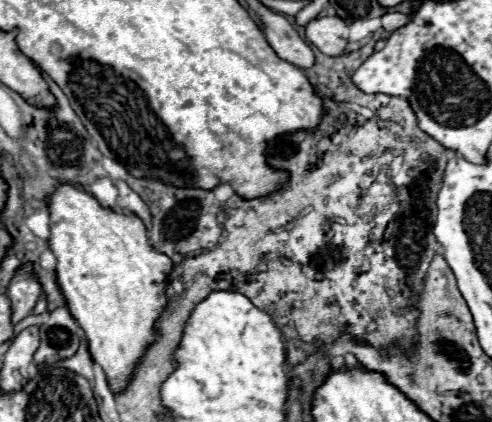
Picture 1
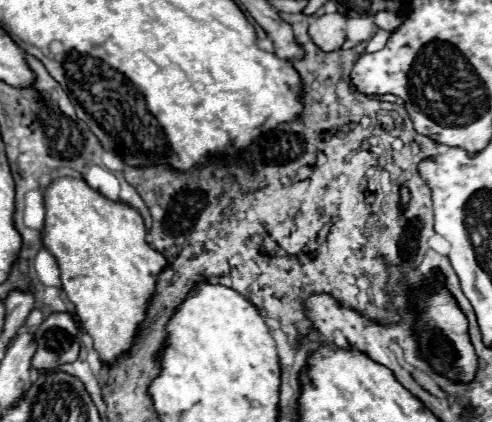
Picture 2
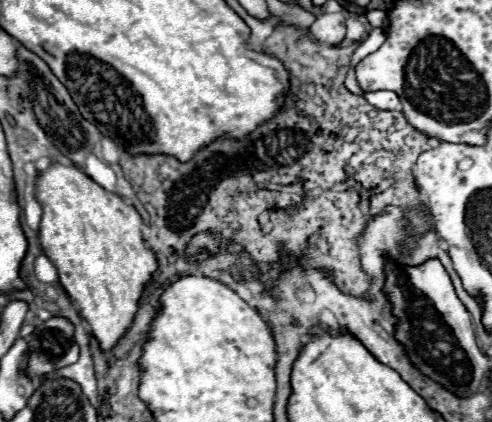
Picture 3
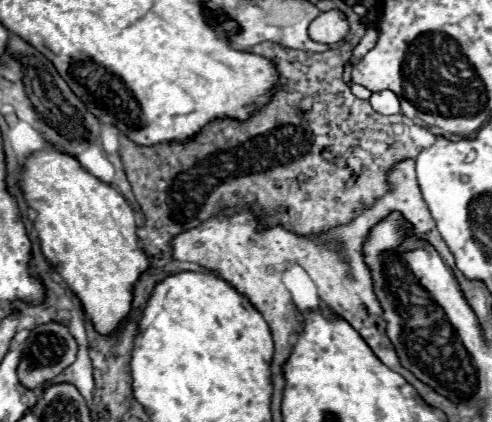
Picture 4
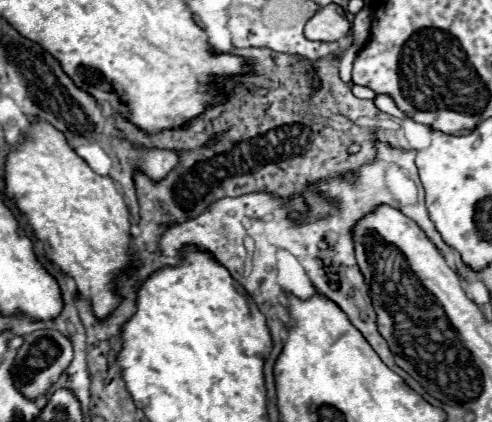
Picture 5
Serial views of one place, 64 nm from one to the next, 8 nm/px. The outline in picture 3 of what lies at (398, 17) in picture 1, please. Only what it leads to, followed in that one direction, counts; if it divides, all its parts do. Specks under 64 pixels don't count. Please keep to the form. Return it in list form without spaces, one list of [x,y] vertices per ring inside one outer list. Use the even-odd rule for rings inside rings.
[[[382,10],[366,11],[364,15],[373,27],[385,29],[388,25],[388,14]]]

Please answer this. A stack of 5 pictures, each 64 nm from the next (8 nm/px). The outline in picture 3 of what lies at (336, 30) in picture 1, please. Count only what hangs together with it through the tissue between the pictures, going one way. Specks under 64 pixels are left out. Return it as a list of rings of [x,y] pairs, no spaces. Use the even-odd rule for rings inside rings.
[[[336,12],[336,14],[320,14],[314,20],[314,24],[310,26],[310,32],[320,42],[340,44],[342,38],[344,38],[344,34],[346,34],[344,14],[340,14],[340,12]]]

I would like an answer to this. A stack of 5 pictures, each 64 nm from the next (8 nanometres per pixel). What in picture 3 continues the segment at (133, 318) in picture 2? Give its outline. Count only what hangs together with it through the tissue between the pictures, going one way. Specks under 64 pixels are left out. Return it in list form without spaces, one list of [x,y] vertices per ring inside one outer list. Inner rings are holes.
[[[50,162],[34,178],[34,196],[42,206],[42,220],[38,232],[44,254],[56,266],[60,284],[78,304],[80,314],[90,324],[90,332],[96,336],[96,340],[100,340],[100,344],[104,344],[104,348],[112,348],[112,344],[120,340],[120,332],[124,332],[124,328],[132,324],[140,292],[148,282],[148,276],[152,276],[152,272],[158,268],[156,256],[152,256],[152,250],[144,246],[140,214],[118,194],[98,186],[74,164]]]

